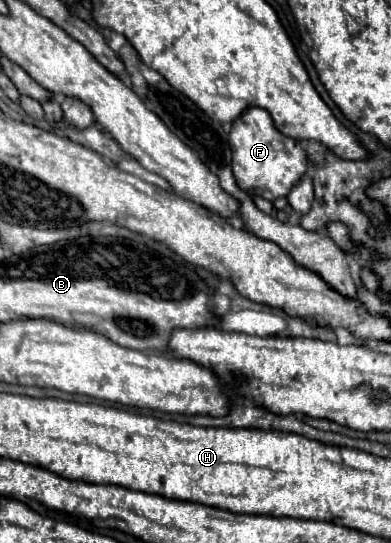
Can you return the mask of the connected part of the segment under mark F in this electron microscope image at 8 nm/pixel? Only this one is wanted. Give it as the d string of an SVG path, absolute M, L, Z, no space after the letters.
M249 108L239 120L235 120L231 124L229 142L233 152L233 174L239 188L245 192L255 194L259 190L267 190L275 198L285 198L295 186L295 180L307 172L309 158L305 148L297 144L297 140L277 132L269 112L263 108Z

